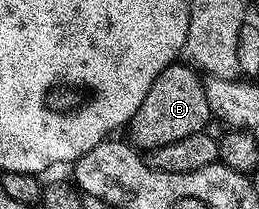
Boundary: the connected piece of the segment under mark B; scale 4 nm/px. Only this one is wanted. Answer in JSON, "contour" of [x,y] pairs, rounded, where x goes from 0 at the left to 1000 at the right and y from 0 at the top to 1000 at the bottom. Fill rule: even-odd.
{"contour":[[[687,292],[629,330],[629,349],[598,368],[583,426],[568,426],[552,502],[521,522],[521,560],[498,584],[490,665],[517,708],[571,732],[618,703],[645,713],[660,675],[707,675],[707,656],[737,656],[737,636],[788,627],[811,603],[803,589],[815,589],[815,555],[780,364],[726,297]]]}

